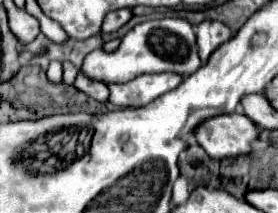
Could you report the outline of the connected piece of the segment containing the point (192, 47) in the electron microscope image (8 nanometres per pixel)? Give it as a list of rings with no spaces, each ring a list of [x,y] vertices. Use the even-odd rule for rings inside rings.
[[[154,19],[144,21],[130,29],[124,37],[120,47],[114,53],[106,53],[102,49],[94,49],[82,65],[82,71],[98,79],[102,83],[126,83],[142,73],[164,73],[174,71],[180,75],[190,75],[200,67],[198,59],[198,47],[196,47],[196,35],[188,21],[184,19]]]

